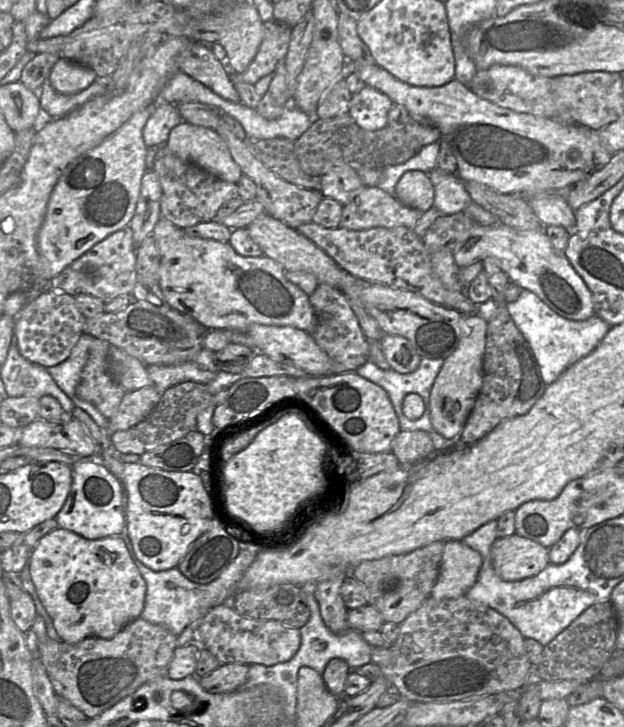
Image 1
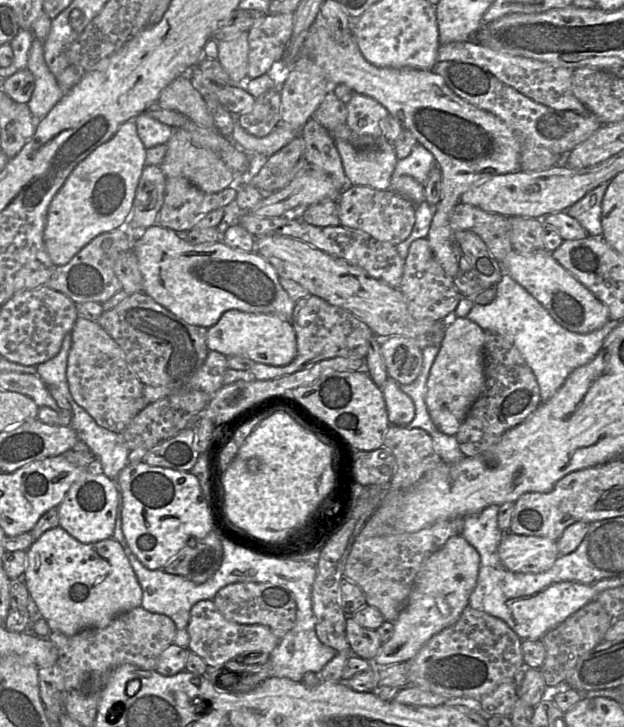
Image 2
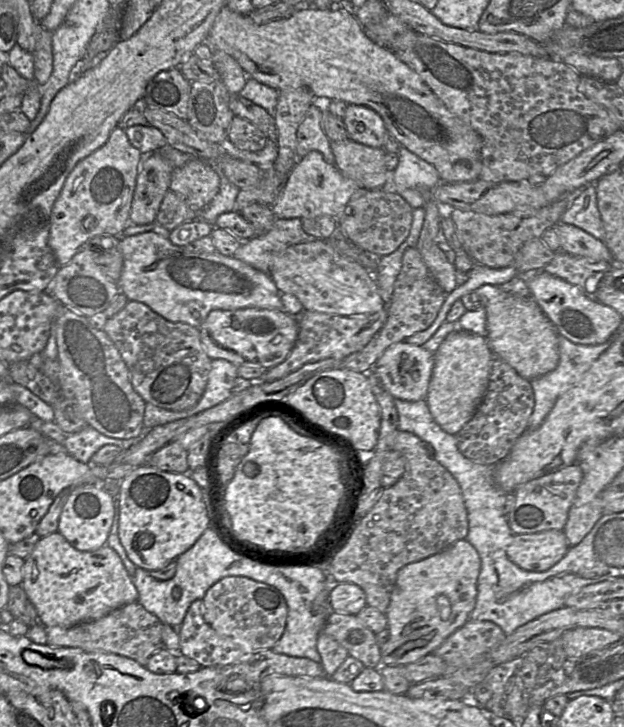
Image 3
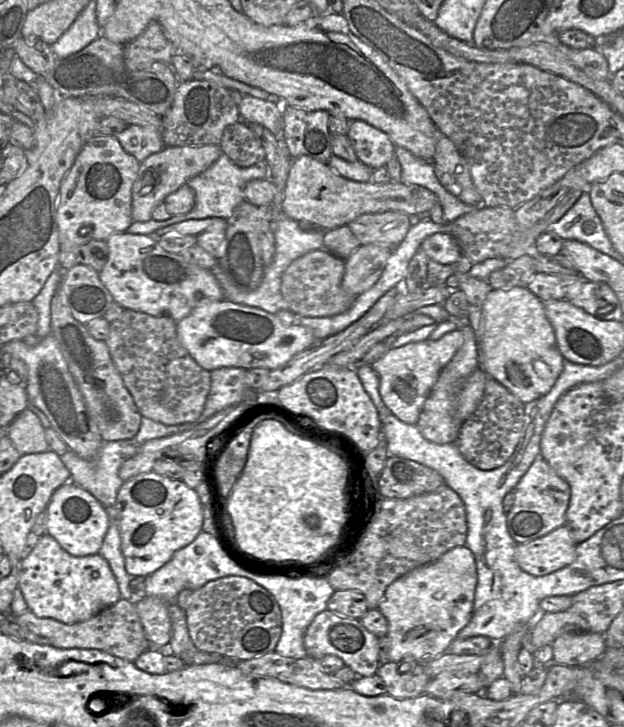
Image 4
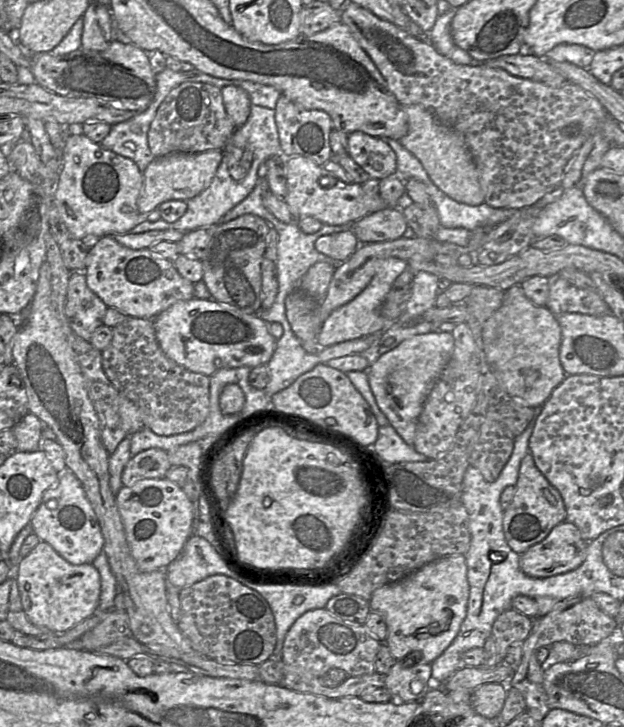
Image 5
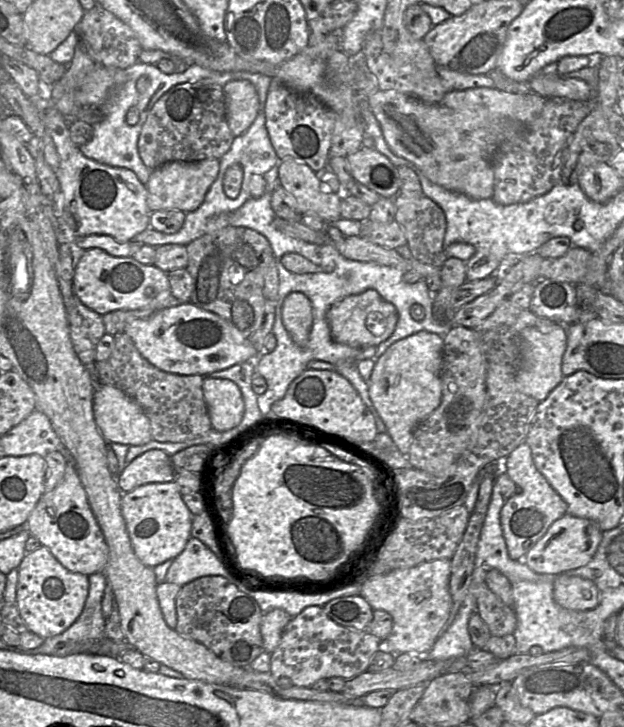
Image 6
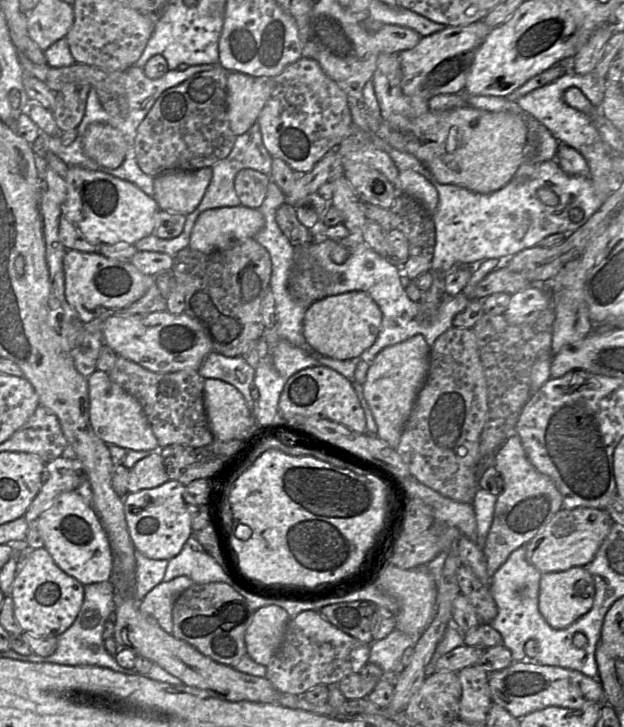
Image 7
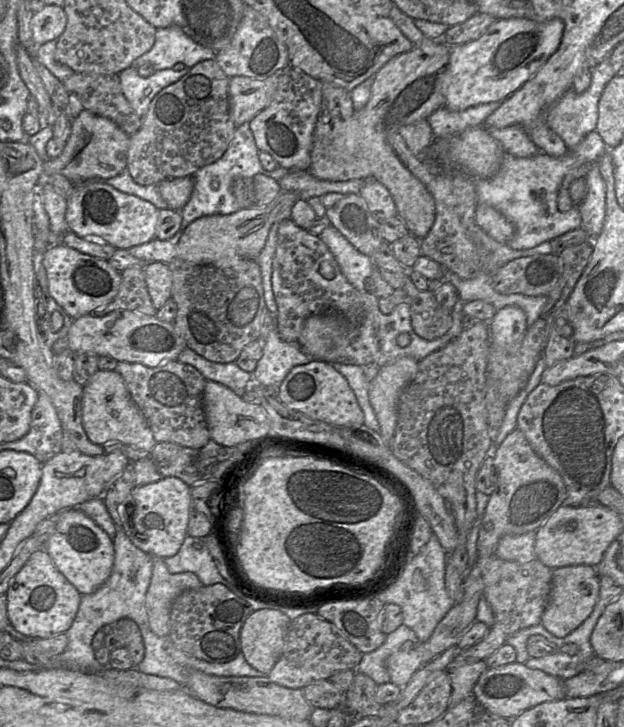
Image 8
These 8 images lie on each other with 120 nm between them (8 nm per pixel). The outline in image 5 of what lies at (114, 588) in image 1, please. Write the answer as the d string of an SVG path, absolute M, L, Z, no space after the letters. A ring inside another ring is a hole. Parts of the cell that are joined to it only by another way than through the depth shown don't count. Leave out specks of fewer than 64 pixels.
M44 541L20 560L17 584L27 618L52 632L70 630L92 616L99 605L101 579L94 565L73 565Z

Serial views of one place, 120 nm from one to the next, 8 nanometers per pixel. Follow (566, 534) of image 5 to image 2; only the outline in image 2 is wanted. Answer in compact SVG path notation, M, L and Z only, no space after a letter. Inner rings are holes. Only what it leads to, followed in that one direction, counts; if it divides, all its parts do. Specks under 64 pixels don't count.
M506 532L498 548L502 564L515 573L540 573L559 558L557 541Z

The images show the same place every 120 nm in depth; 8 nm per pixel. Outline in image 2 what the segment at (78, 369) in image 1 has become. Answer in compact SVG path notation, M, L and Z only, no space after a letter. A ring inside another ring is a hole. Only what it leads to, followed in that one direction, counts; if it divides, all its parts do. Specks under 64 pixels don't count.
M67 333L62 341L61 349L52 359L36 366L36 375L47 387L57 388L71 404L79 405L73 400L67 383L67 357L71 346L71 334Z

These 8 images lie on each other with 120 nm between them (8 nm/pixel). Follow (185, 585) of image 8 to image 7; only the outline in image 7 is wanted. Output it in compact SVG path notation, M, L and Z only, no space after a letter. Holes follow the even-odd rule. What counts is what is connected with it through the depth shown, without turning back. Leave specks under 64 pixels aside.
M186 576L176 577L168 582L156 585L139 603L141 612L153 618L167 633L172 633L172 609L176 599L193 585Z

